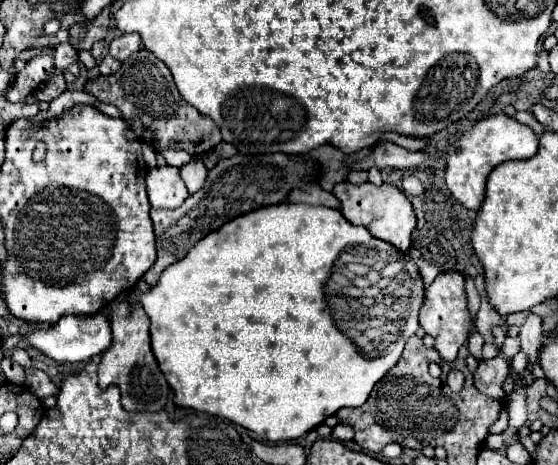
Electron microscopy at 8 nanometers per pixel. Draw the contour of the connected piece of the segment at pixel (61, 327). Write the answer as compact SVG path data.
M102 313L84 315L84 317L64 315L60 317L58 323L50 327L40 327L34 333L30 333L28 341L34 349L46 353L54 361L80 363L80 361L90 361L90 357L94 355L102 355L112 345L112 329L110 329L110 321Z

